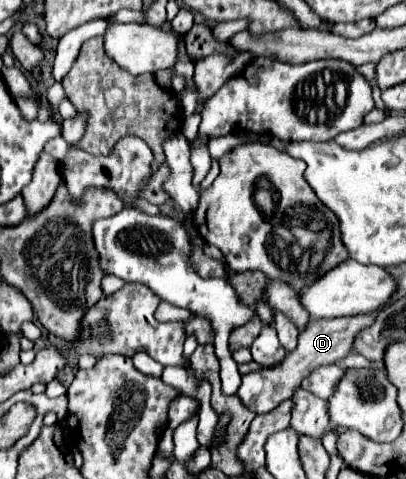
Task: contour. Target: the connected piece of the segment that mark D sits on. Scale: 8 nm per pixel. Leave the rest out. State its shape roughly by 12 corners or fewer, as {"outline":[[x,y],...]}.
{"outline":[[376,314],[312,320],[278,368],[242,376],[240,400],[274,410],[314,368],[352,352]]}

